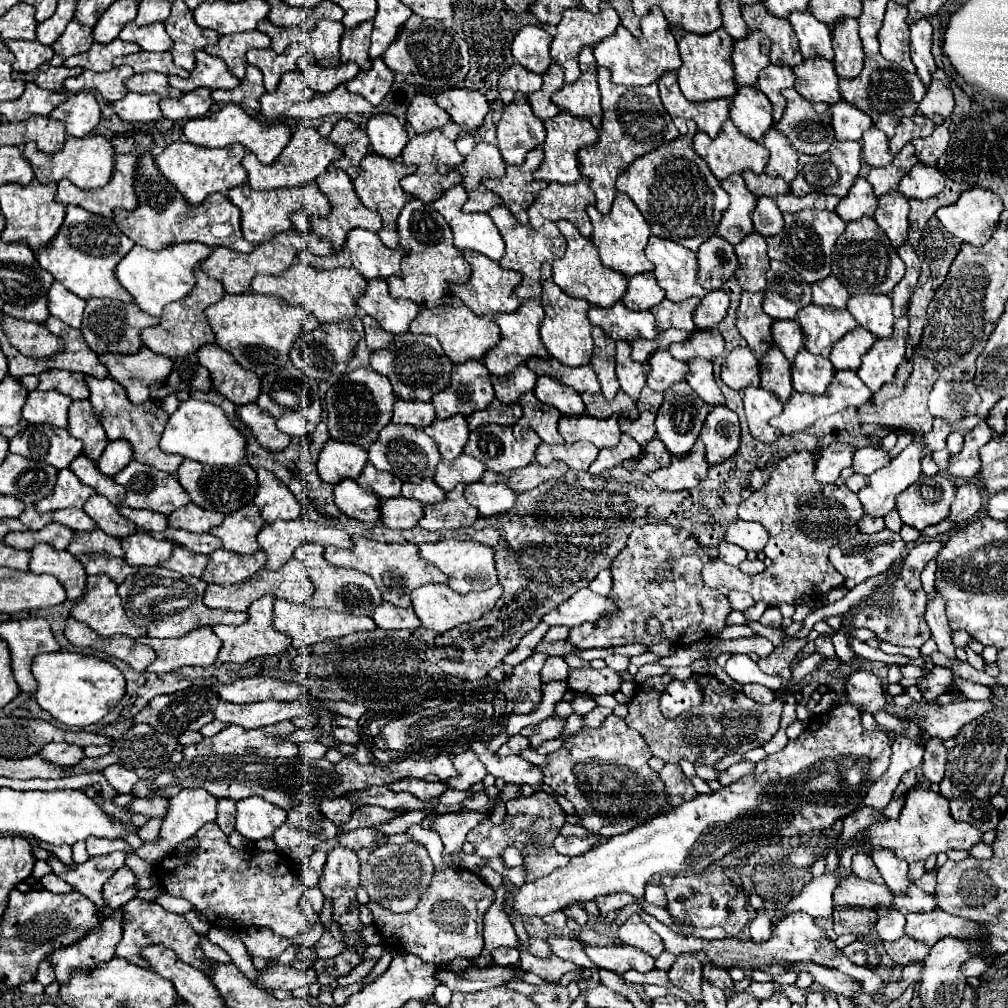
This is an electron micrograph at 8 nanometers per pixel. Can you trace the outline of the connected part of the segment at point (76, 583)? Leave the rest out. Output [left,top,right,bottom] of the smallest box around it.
[30,544,86,600]

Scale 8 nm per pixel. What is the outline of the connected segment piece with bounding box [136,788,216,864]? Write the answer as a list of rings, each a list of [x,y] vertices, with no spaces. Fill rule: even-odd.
[[[196,788],[196,790],[180,790],[168,802],[170,804],[168,804],[164,822],[162,822],[162,828],[160,828],[160,840],[156,844],[144,844],[140,850],[136,850],[136,854],[140,858],[144,858],[146,862],[150,862],[150,864],[160,864],[162,858],[166,854],[170,854],[180,842],[194,836],[204,824],[216,820],[216,798],[210,796],[208,792],[200,790],[200,788]]]

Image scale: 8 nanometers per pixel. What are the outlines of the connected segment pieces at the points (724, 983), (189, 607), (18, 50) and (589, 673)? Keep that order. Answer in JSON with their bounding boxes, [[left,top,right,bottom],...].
[[704,966,732,988],[118,566,248,638],[4,40,54,72],[566,668,620,694]]

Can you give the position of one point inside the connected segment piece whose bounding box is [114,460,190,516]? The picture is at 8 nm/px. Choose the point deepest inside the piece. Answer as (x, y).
(146, 487)

